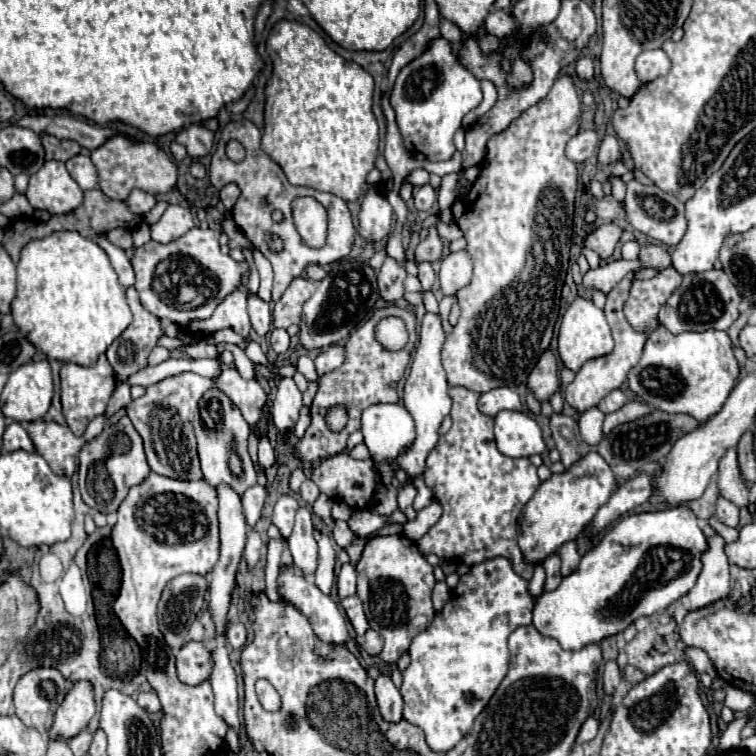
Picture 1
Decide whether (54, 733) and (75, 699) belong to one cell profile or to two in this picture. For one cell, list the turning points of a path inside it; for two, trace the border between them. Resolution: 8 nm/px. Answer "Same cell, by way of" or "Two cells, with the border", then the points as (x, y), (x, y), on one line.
Same cell, by way of (64, 713)

